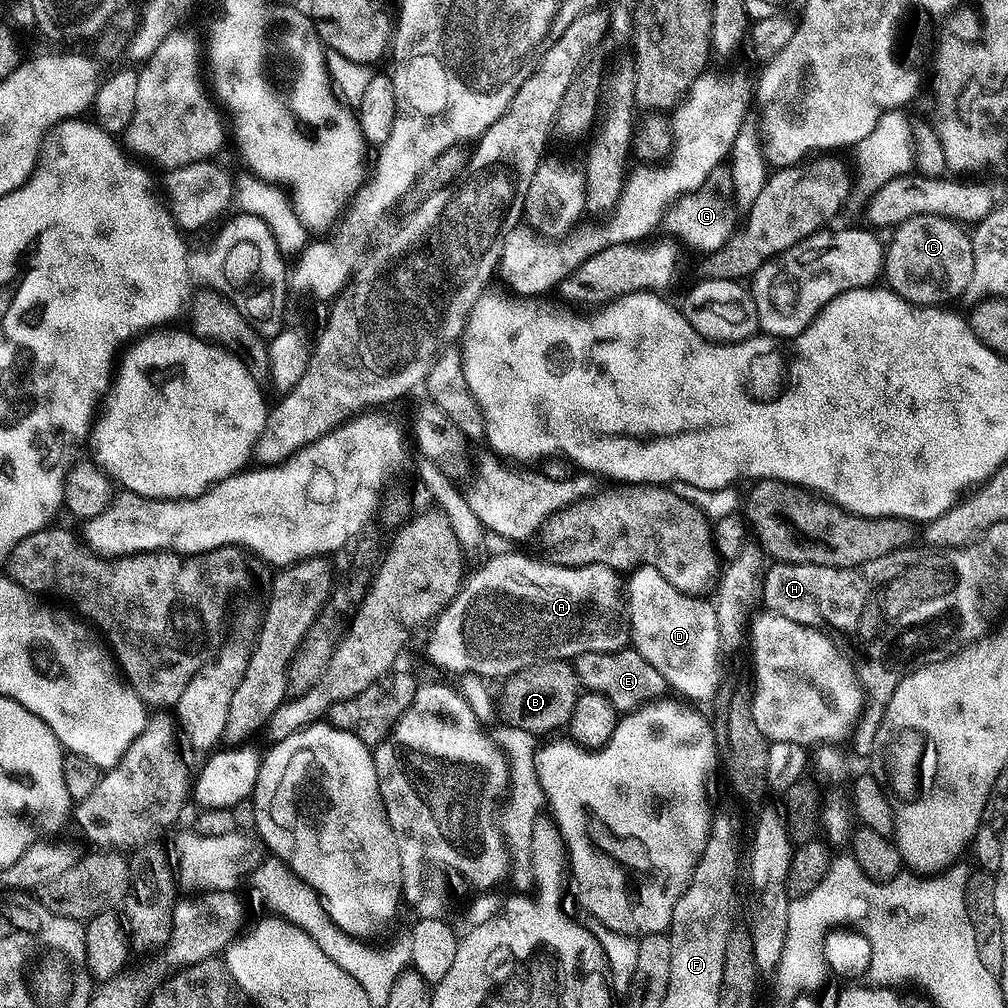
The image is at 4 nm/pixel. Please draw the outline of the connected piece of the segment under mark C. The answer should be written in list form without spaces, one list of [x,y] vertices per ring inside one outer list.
[[[911,216],[901,224],[891,229],[892,237],[886,240],[884,250],[883,279],[887,287],[897,292],[902,298],[906,298],[912,304],[947,305],[948,300],[956,300],[972,286],[974,274],[974,250],[972,249],[972,237],[966,231],[965,225],[947,220],[944,216]]]

